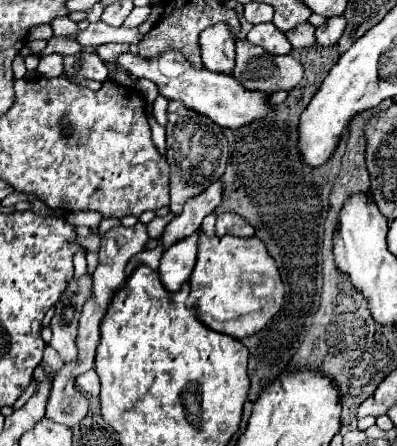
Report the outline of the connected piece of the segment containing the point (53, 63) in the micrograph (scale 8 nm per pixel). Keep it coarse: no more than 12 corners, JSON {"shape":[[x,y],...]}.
{"shape":[[53,53],[40,59],[37,75],[63,74],[64,56]]}

